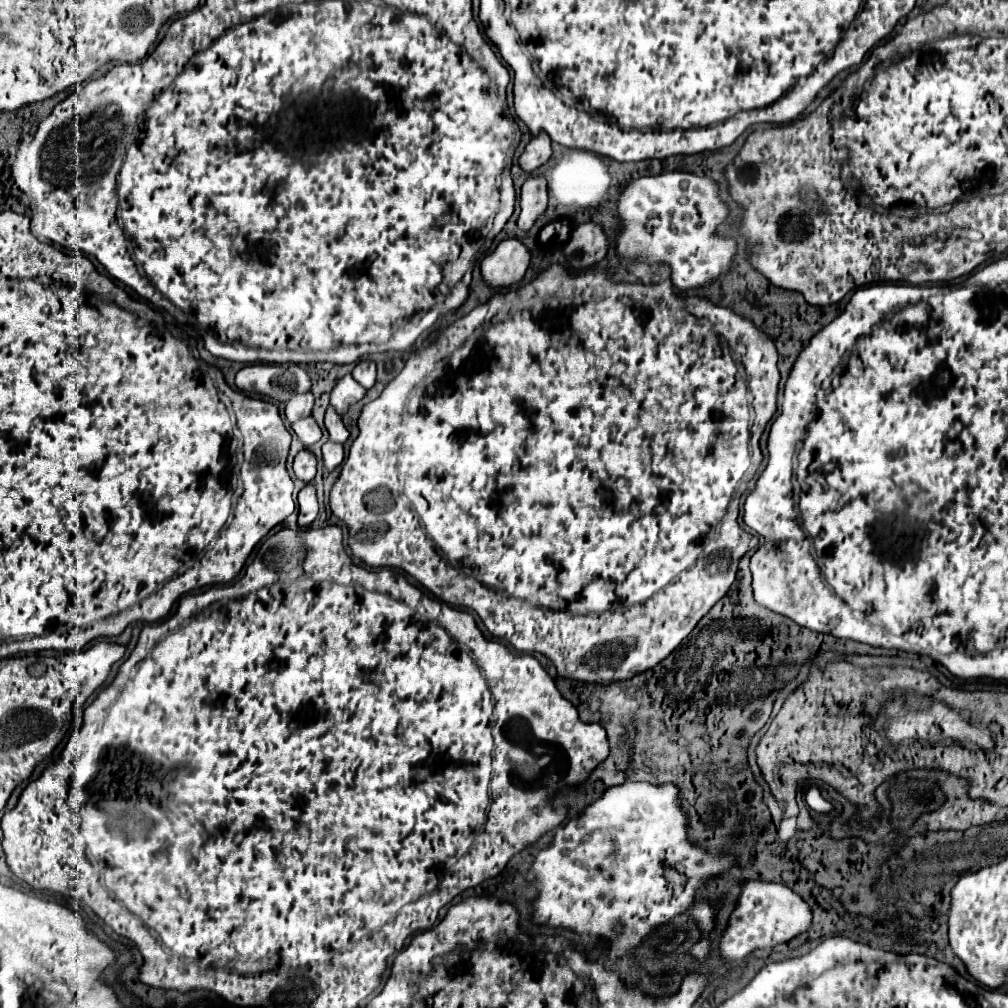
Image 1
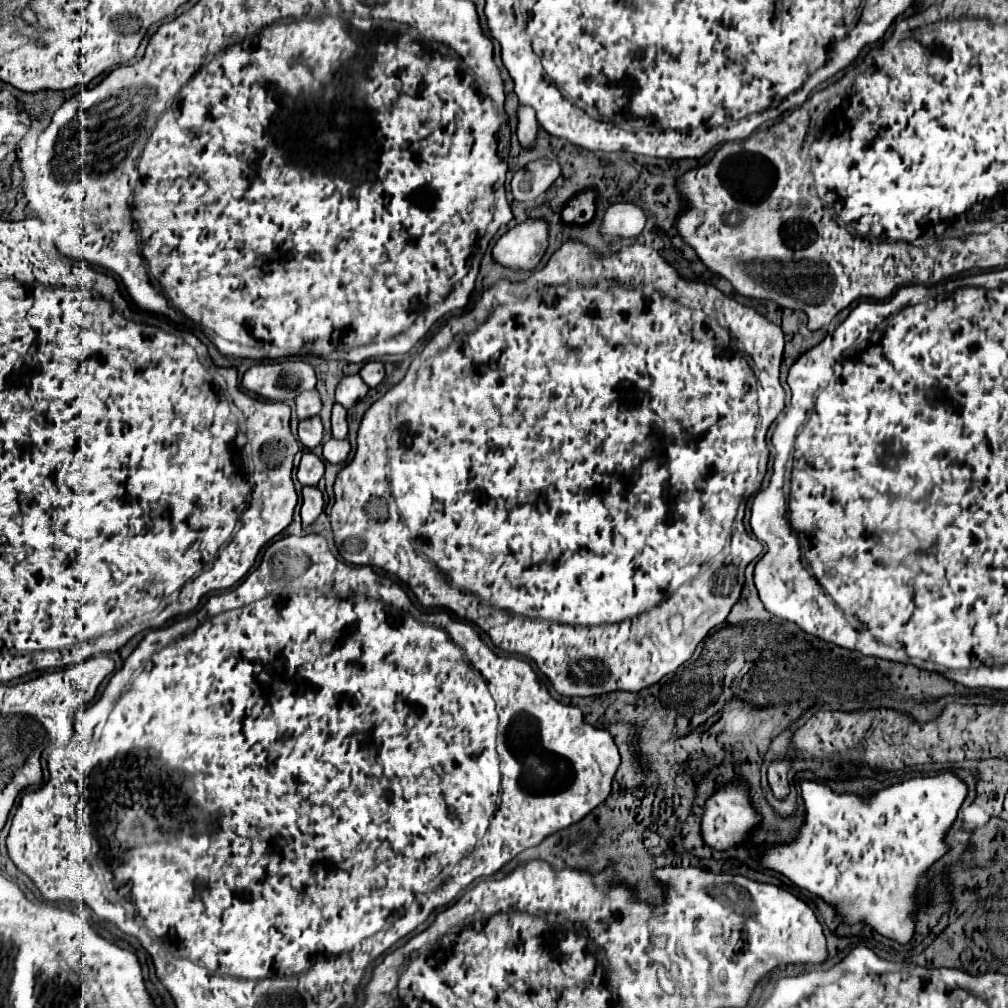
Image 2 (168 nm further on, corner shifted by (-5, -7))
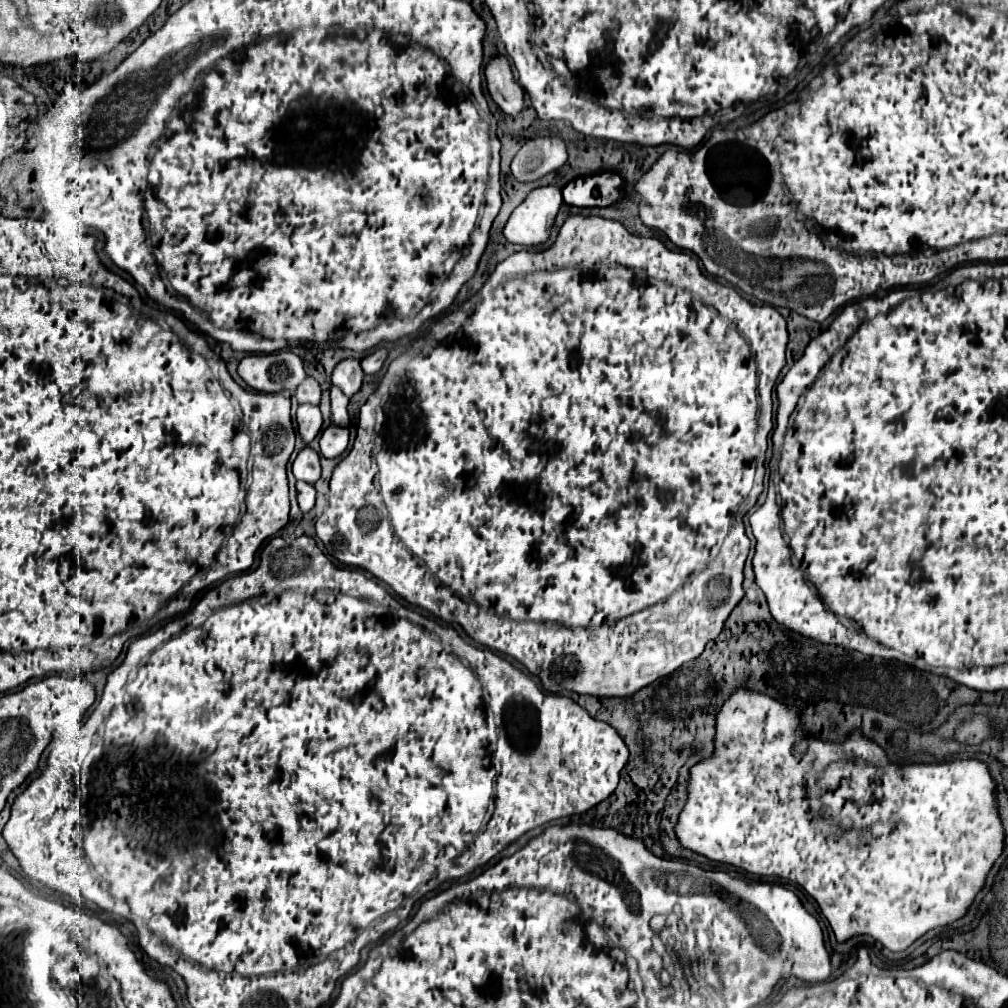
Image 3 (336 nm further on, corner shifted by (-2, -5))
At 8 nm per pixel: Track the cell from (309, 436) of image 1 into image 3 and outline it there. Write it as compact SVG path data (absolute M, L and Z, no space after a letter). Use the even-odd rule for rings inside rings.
M300 405L296 411L296 423L298 423L298 433L302 441L308 445L320 433L320 427L322 427L320 409L314 405Z

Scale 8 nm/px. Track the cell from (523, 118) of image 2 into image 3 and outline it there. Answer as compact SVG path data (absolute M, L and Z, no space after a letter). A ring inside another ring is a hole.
M494 57L488 63L486 81L494 103L508 117L518 117L524 109L524 89L514 81L506 57Z

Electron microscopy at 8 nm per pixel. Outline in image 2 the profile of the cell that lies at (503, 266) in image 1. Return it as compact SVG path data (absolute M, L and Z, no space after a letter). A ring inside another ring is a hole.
M527 219L513 229L505 231L493 247L497 263L513 269L533 269L549 245L549 223L539 219Z

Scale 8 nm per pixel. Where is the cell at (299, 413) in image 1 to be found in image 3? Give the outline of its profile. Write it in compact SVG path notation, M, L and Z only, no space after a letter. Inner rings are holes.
M306 377L302 381L302 385L298 385L298 389L296 389L296 399L300 405L304 405L304 403L318 405L320 403L320 385L312 377Z

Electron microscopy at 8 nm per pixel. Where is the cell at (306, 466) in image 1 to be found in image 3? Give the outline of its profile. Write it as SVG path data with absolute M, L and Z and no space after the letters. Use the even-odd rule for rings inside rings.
M304 447L292 463L292 473L300 481L316 483L320 479L320 455L314 449Z

